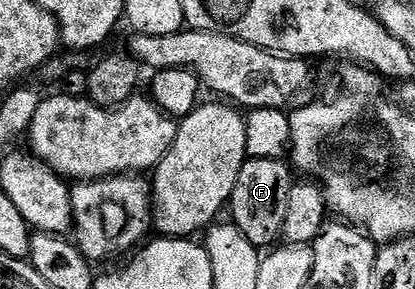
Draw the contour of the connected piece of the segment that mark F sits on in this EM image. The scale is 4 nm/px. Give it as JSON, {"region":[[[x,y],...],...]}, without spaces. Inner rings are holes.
{"region":[[[249,157],[244,162],[242,171],[238,171],[238,183],[234,183],[230,202],[231,224],[236,225],[238,231],[242,231],[242,235],[246,235],[250,244],[261,251],[275,246],[281,240],[284,232],[286,203],[294,184],[293,170],[284,164],[283,160]]]}

